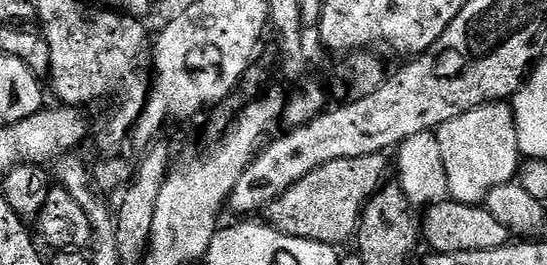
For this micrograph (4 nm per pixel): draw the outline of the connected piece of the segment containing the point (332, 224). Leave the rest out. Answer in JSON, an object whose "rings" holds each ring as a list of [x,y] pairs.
{"rings":[[[385,153],[359,155],[351,159],[335,159],[315,167],[299,183],[287,187],[279,199],[275,199],[263,210],[264,220],[275,231],[324,245],[341,247],[344,241],[356,238],[361,223],[361,212],[367,202],[376,195],[385,177],[390,176],[391,161]]]}

